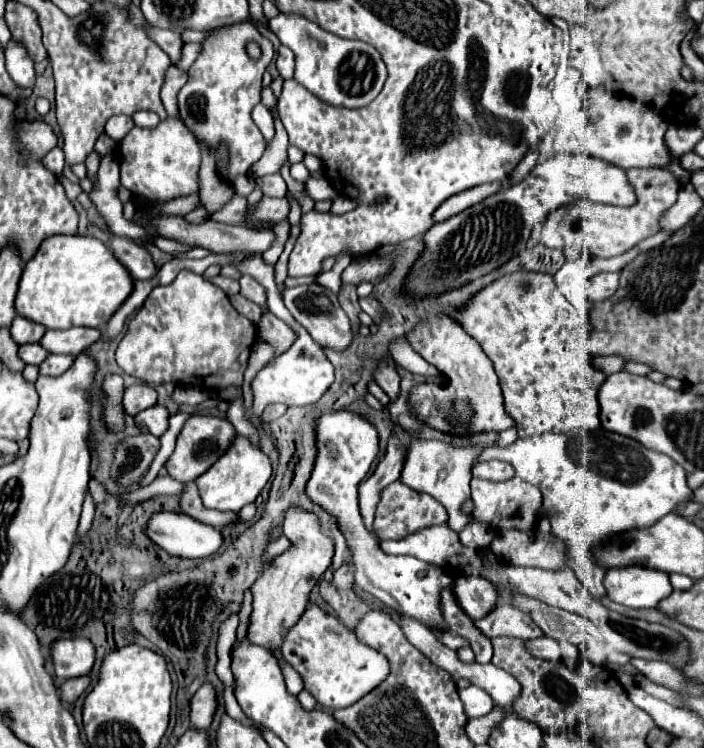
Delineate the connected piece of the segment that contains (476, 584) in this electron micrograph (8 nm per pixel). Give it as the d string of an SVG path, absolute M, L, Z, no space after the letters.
M459 576L453 584L453 592L461 608L473 618L485 618L497 604L497 592L489 580L481 576Z

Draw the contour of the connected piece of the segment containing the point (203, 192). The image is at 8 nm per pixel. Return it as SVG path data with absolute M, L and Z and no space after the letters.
M199 142L199 148L201 148L201 172L199 172L199 196L201 196L201 202L203 206L209 210L209 214L217 212L219 208L223 208L229 198L231 198L231 188L219 180L219 176L215 174L215 160L211 158L211 152L205 144Z

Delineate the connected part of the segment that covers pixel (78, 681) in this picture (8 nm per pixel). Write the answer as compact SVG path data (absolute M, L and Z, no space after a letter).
M79 676L79 678L69 678L61 684L61 700L63 702L75 702L91 684L89 676Z

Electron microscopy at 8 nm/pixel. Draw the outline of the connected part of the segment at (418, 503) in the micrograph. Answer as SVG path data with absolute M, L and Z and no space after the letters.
M389 484L381 496L377 514L375 514L375 534L379 540L399 540L423 526L433 526L433 524L445 524L447 522L447 510L443 504L439 504L433 496L415 492L407 488L405 484Z

